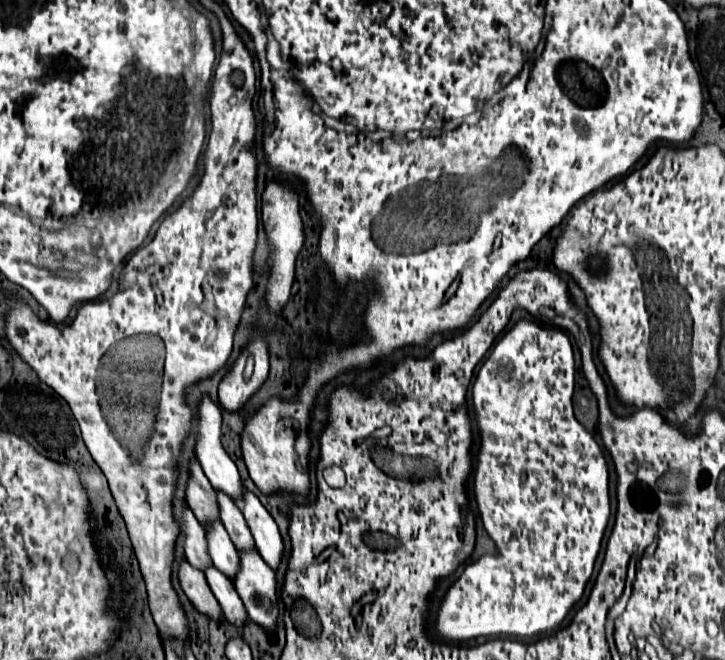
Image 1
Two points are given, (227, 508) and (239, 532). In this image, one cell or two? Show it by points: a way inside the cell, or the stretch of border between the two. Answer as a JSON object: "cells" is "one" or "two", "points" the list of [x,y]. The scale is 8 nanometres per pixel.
{"cells":"one","points":[[233,520]]}

